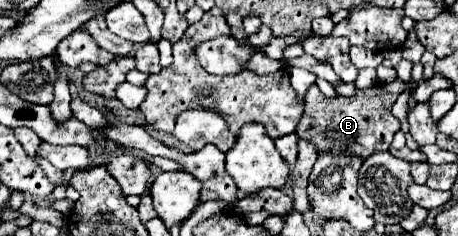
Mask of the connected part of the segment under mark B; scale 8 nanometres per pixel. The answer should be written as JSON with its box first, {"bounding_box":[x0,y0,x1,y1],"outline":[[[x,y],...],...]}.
{"bounding_box":[298,79,406,157],"outline":[[[396,79],[392,83],[376,83],[368,91],[356,91],[354,97],[334,97],[328,99],[320,93],[316,85],[312,85],[304,99],[304,113],[298,123],[298,137],[312,143],[318,155],[356,155],[370,157],[376,151],[390,149],[394,133],[400,129],[400,121],[390,113],[398,95],[406,89],[406,85]]]}

